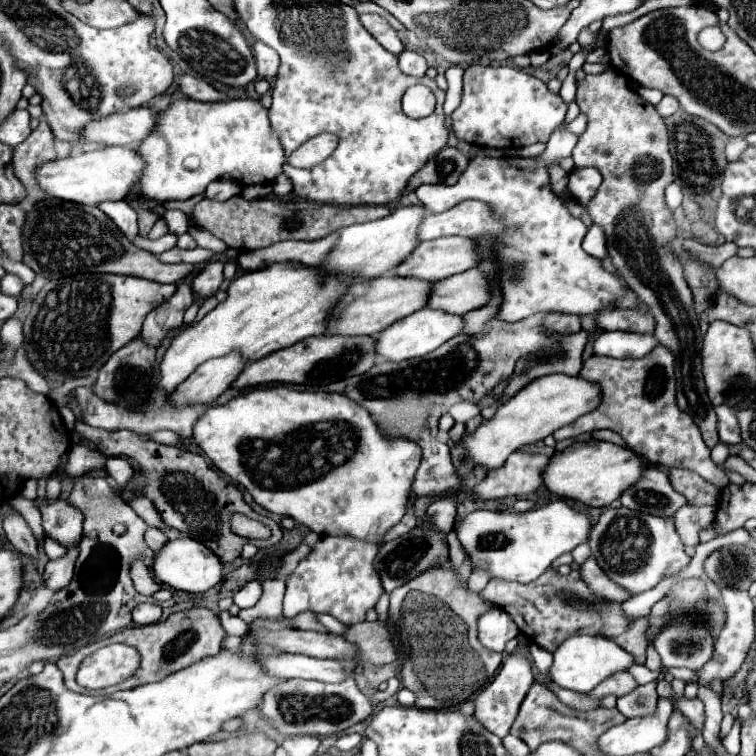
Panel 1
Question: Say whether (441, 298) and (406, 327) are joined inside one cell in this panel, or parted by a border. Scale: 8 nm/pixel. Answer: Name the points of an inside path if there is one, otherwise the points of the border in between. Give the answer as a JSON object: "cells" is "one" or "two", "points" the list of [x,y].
{"cells":"two","points":[[426,307],[433,310],[442,310],[448,312],[449,314],[462,315]]}

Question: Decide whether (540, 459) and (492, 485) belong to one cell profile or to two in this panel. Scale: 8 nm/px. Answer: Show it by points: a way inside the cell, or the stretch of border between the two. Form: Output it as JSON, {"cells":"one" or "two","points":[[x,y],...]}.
{"cells":"one","points":[[512,481]]}

